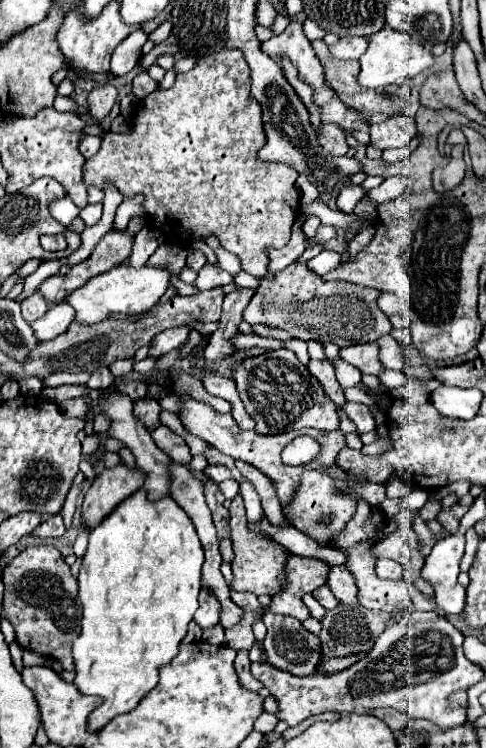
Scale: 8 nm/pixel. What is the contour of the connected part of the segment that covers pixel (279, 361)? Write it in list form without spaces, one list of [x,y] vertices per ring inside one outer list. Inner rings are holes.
[[[275,350],[255,358],[247,358],[233,368],[233,374],[245,410],[257,424],[255,432],[281,434],[301,428],[339,428],[337,406],[325,396],[319,380],[311,376],[307,366],[303,366],[291,350]]]

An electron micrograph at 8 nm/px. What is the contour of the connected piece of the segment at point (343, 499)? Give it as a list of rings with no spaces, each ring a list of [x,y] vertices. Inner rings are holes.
[[[305,470],[303,478],[299,482],[299,490],[295,490],[291,503],[283,507],[282,510],[286,521],[290,525],[294,525],[303,534],[313,538],[319,546],[329,546],[329,542],[335,538],[335,534],[339,534],[343,530],[343,526],[349,522],[347,518],[353,516],[355,506],[357,506],[355,498],[351,498],[347,494],[339,494],[339,490],[335,490],[335,484],[327,474],[319,474],[315,470]],[[323,514],[331,514],[329,524],[319,522],[319,518]]]

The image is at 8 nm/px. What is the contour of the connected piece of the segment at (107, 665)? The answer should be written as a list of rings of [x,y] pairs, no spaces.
[[[143,490],[123,500],[115,512],[89,534],[89,548],[79,572],[79,598],[83,604],[81,632],[73,642],[75,680],[81,694],[103,698],[103,704],[91,712],[87,730],[99,732],[119,714],[131,712],[147,692],[159,682],[159,668],[179,654],[179,644],[187,634],[187,624],[197,610],[201,588],[203,550],[191,518],[173,498],[149,502]]]

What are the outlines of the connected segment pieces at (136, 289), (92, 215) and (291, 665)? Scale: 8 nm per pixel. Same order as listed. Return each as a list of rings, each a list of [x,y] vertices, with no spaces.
[[[123,264],[123,266],[117,266],[115,270],[109,270],[105,274],[91,278],[91,282],[67,294],[63,302],[75,308],[77,324],[89,326],[89,324],[101,322],[103,318],[109,318],[111,314],[133,314],[133,312],[137,314],[137,312],[151,310],[159,302],[159,298],[165,294],[167,286],[169,286],[169,272],[165,268],[153,268],[153,266],[131,268]]]
[[[91,204],[91,206],[85,206],[79,214],[87,226],[93,226],[99,218],[101,218],[101,204]]]
[[[263,612],[263,622],[267,626],[267,636],[263,640],[263,648],[271,666],[291,672],[295,676],[309,676],[315,674],[319,660],[321,660],[321,642],[315,634],[305,630],[299,620],[291,616],[275,616],[271,612]]]

